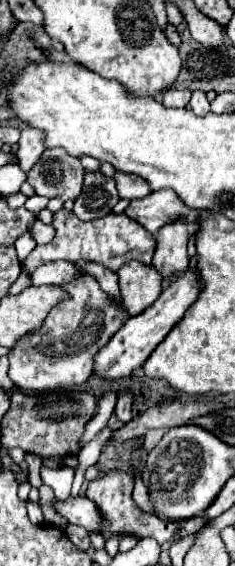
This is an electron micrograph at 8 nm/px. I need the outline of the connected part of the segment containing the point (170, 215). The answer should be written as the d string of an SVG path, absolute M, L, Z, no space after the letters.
M157 190L141 200L133 200L125 214L147 228L151 234L157 234L157 230L165 224L177 220L191 224L199 218L199 212L185 208L173 190Z

